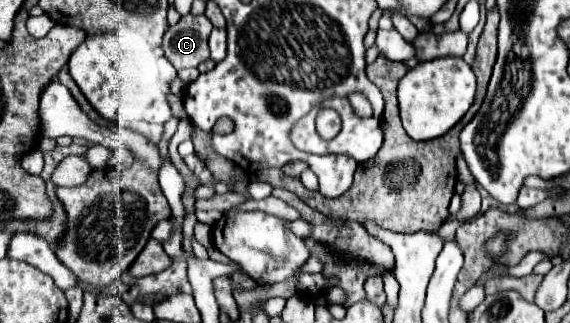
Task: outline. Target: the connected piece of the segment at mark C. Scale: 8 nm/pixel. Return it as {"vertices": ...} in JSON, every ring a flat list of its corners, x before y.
{"vertices":[[181,16,175,26,169,26,163,36,163,52,167,60,177,68,199,66,209,58,207,38,213,26,205,16]]}

